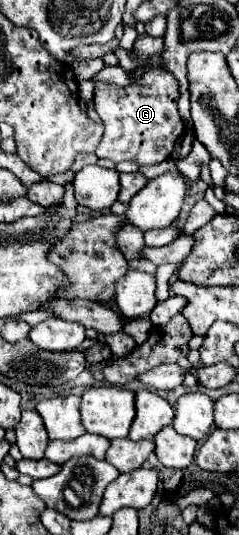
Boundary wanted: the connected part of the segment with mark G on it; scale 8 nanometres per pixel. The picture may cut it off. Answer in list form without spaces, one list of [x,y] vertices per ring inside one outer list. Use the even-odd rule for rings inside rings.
[[[152,68],[148,70],[140,82],[130,84],[126,88],[96,82],[94,88],[94,108],[104,124],[104,136],[96,154],[76,154],[70,170],[76,174],[86,164],[96,164],[98,158],[118,162],[118,172],[136,172],[140,166],[160,164],[162,160],[172,156],[174,142],[184,132],[184,120],[178,114],[178,80],[168,70]],[[136,160],[136,162],[130,162]]]

